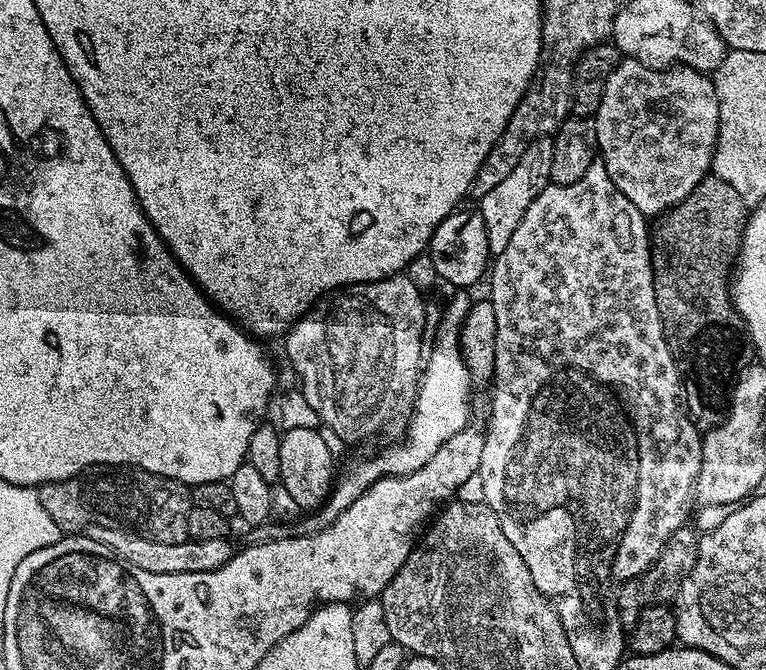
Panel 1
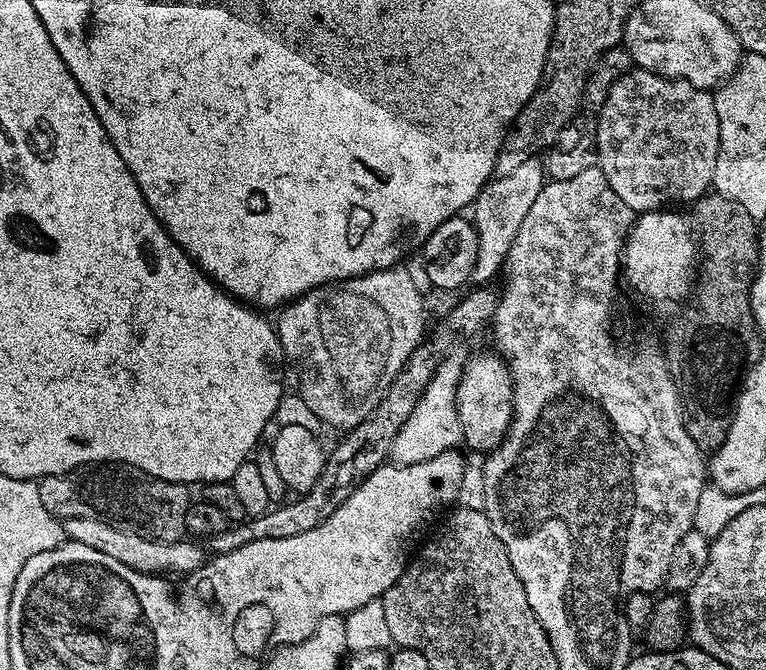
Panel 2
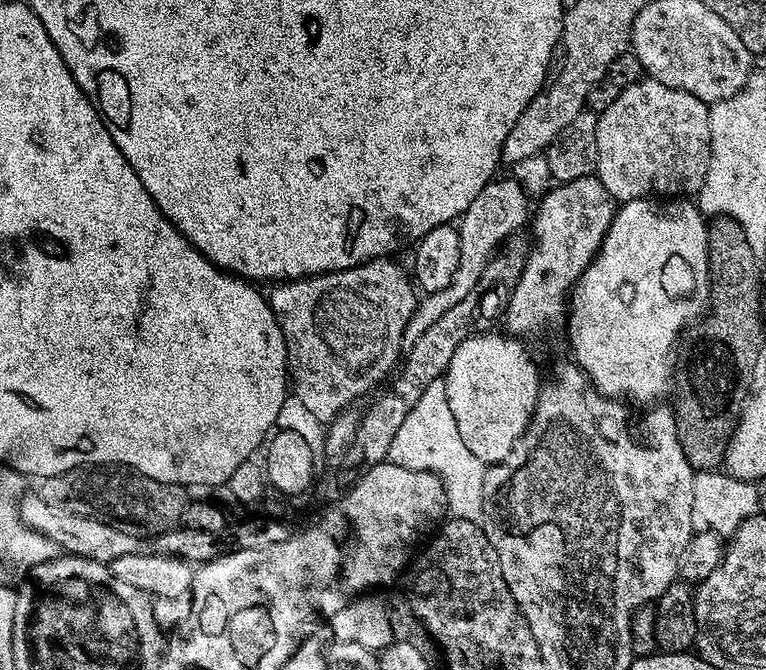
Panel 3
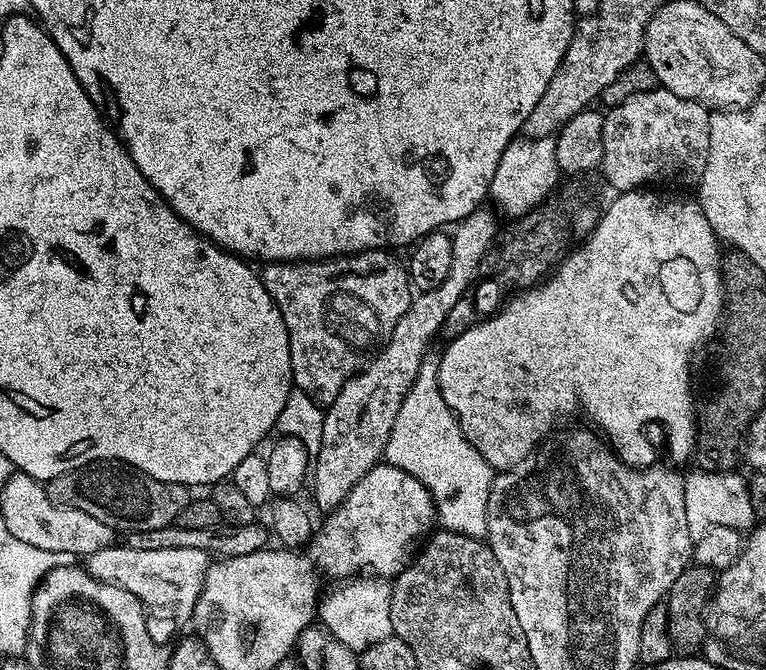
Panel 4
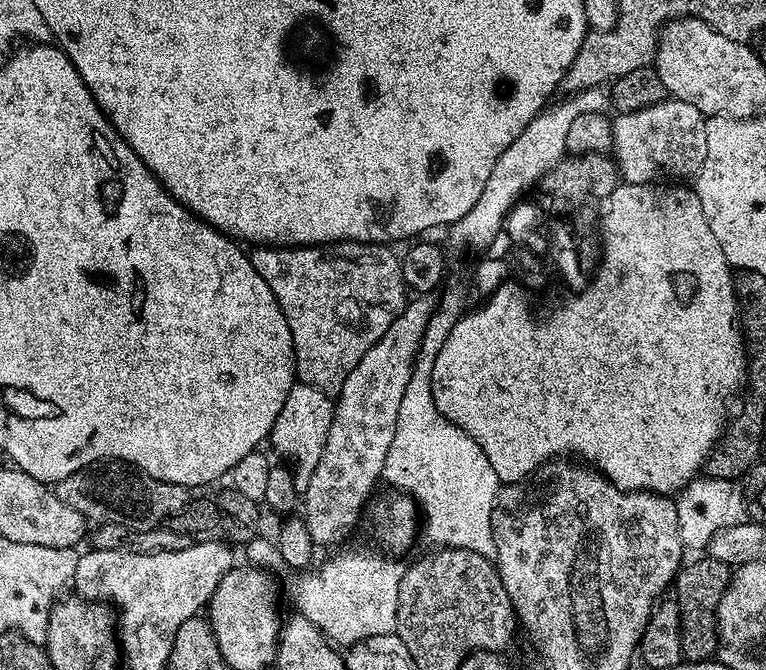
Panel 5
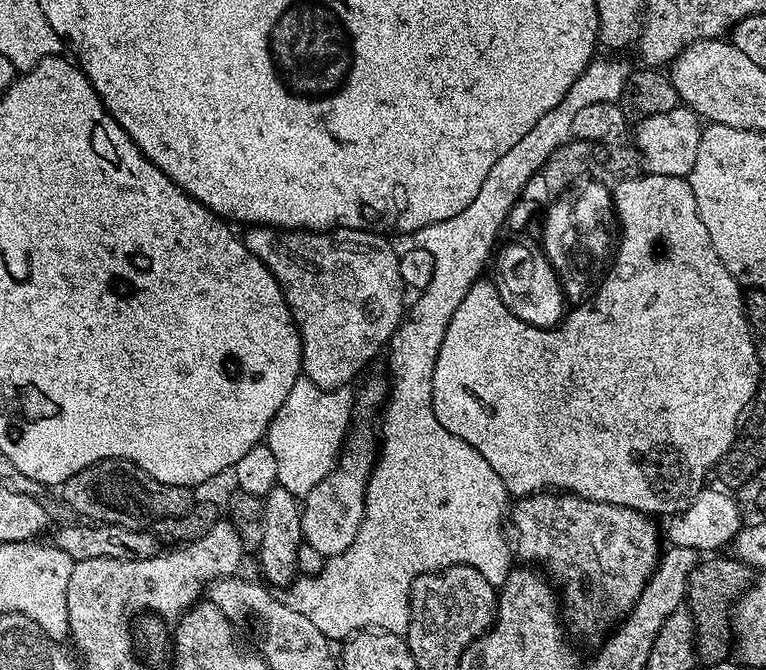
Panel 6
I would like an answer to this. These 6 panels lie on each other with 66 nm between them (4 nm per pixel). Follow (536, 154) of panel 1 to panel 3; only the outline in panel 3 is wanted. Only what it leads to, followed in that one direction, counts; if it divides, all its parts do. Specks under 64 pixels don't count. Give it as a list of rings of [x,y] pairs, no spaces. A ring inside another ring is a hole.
[[[515,178],[509,180],[492,179],[470,202],[470,206],[465,210],[463,216],[458,221],[460,229],[460,254],[458,256],[458,270],[454,270],[454,278],[443,290],[429,292],[421,295],[416,302],[416,309],[412,311],[412,316],[408,320],[408,325],[404,328],[405,341],[417,340],[446,310],[451,310],[453,306],[458,306],[474,286],[478,286],[478,278],[482,278],[482,270],[486,270],[493,263],[492,255],[496,252],[496,247],[503,242],[507,236],[512,236],[520,227],[525,227],[526,221],[530,216],[530,197],[524,191],[523,184]],[[525,219],[525,220],[524,220]]]

